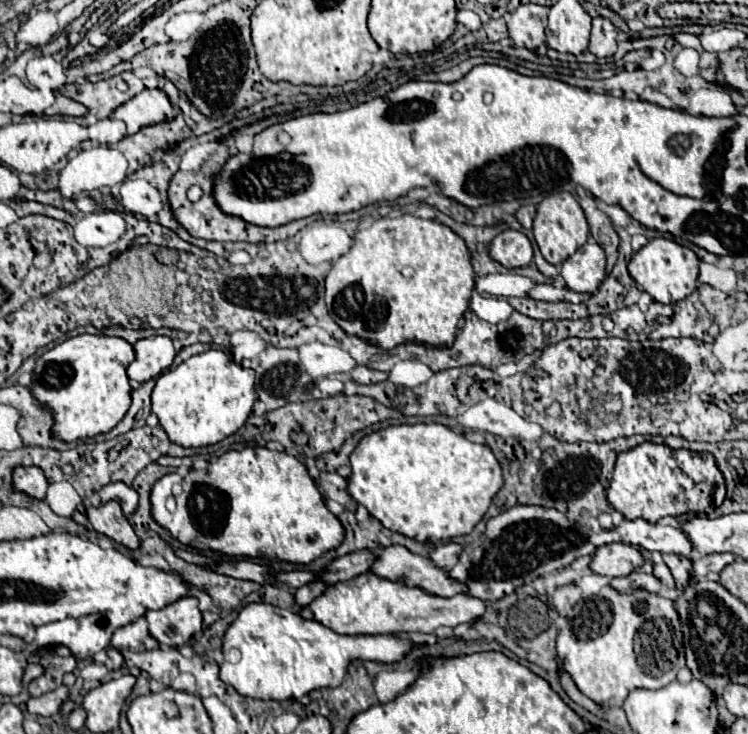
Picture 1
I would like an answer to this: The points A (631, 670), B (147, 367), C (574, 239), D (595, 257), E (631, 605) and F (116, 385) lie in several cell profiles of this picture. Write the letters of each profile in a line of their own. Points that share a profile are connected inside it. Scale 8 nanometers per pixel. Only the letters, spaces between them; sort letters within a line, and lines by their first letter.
A E
B
C
D
F

